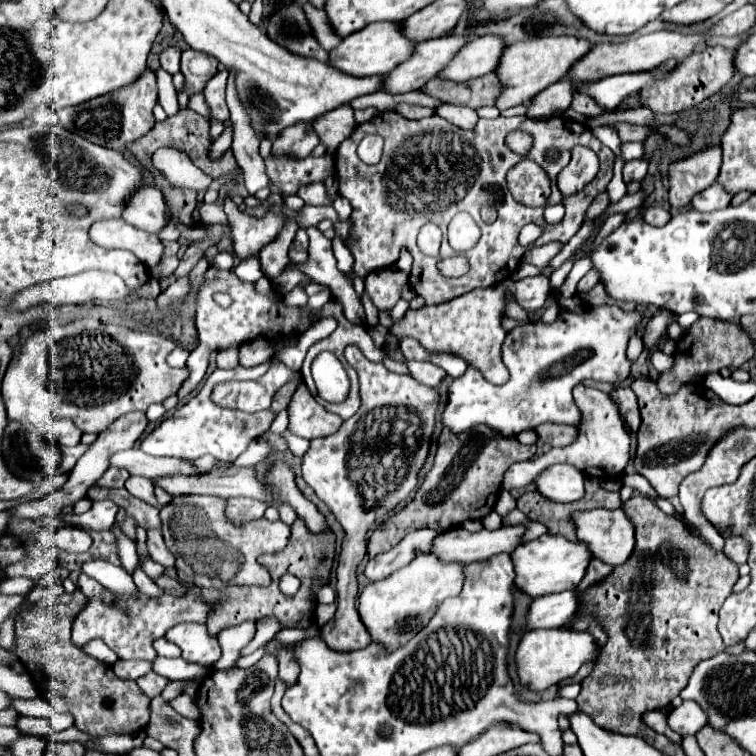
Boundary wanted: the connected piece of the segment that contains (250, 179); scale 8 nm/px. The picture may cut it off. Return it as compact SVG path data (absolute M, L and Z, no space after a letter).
M234 87L226 89L226 103L230 107L230 119L234 121L232 151L242 169L246 191L256 195L258 189L268 185L264 161L260 157L260 139L254 137L254 129L250 129L250 117L246 117L246 109L242 109L242 101L238 101Z

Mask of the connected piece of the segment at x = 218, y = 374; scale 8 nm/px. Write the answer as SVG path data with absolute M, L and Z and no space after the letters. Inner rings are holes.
M266 361L266 363L262 363L258 367L252 367L252 369L244 369L244 367L236 367L236 369L230 369L230 371L216 369L206 379L202 391L198 391L186 405L176 409L172 417L164 419L142 441L142 451L148 453L148 455L156 455L156 457L182 457L182 459L196 459L196 457L202 457L202 455L210 453L220 461L234 461L240 453L246 451L246 447L250 445L252 439L258 439L262 433L266 433L270 429L272 421L276 419L276 413L260 411L260 413L254 413L254 415L242 415L240 411L218 407L210 399L212 387L216 383L222 383L222 381L228 381L228 379L236 379L236 381L258 379L270 369L270 365L272 365L272 361Z

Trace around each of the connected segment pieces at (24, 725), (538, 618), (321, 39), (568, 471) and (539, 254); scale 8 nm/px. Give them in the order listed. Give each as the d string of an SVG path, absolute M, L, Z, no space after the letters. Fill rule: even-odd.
M24 715L18 717L16 729L20 733L30 733L30 735L40 735L40 737L48 737L52 733L50 721L46 721L46 719L34 719L34 717L24 717Z
M562 591L554 595L536 597L528 613L528 627L530 629L564 627L574 619L578 607L580 607L580 599L576 591Z
M305 3L303 9L320 45L328 52L337 47L342 38L334 33L325 11L316 9L310 3Z
M552 465L538 475L536 487L552 501L572 503L584 497L584 481L586 475L580 469L574 469L572 465Z
M546 243L546 245L542 245L542 247L530 247L530 249L524 253L522 261L524 261L524 263L532 263L532 265L536 265L538 269L544 269L544 267L550 263L550 259L552 259L560 249L562 249L562 243Z

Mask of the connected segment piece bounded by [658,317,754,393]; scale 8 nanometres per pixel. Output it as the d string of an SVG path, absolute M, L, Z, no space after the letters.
M698 319L692 329L682 337L682 341L678 343L676 351L674 351L674 367L666 373L660 375L658 379L658 387L662 393L674 393L678 391L684 383L692 383L698 381L700 377L706 377L710 371L720 371L722 367L728 369L738 369L742 365L746 365L750 361L750 357L754 355L754 345L752 339L746 337L748 333L730 323L730 321L718 321L718 319Z

